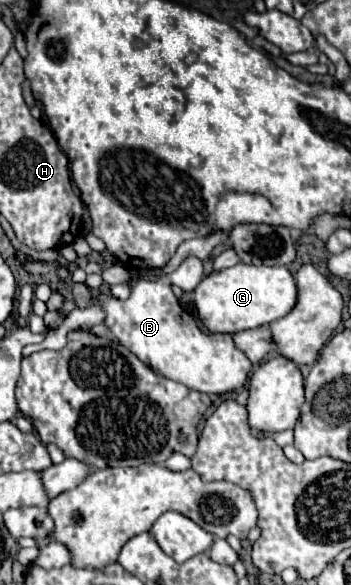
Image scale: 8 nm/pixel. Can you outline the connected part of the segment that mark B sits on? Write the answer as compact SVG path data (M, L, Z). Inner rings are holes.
M165 274L153 280L137 280L127 300L97 292L95 302L105 312L103 324L111 330L111 334L139 356L139 360L149 364L153 372L205 394L225 394L247 382L253 366L249 358L233 346L229 334L207 336L199 330L195 318L179 306L171 290L171 276Z

